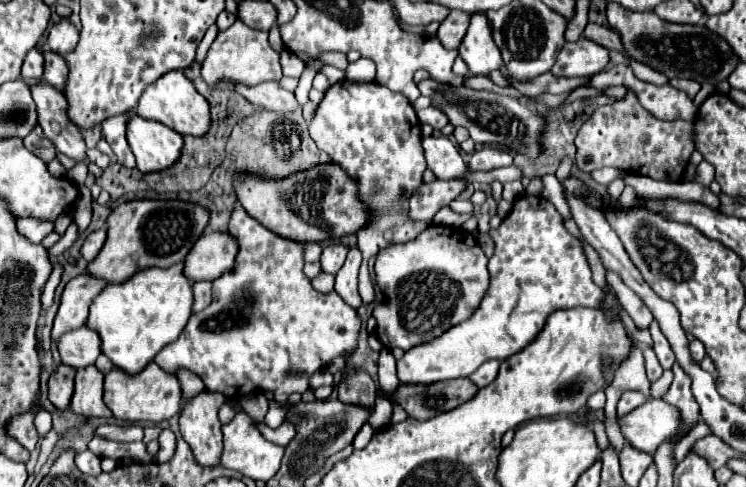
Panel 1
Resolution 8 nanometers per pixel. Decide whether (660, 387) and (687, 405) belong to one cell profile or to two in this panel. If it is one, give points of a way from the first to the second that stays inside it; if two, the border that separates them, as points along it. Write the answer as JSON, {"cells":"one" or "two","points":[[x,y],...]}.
{"cells":"two","points":[[663,399],[663,397],[668,393],[668,390],[670,389],[670,386],[673,382],[673,372],[671,370]]}

